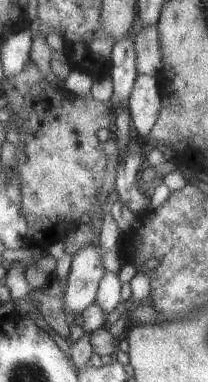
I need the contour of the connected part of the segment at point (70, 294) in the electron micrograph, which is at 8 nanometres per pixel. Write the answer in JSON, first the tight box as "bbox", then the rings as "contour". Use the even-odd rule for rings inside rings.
{"bbox":[64,245,105,316],"contour":[[[87,245],[72,257],[64,297],[64,305],[70,316],[82,314],[96,302],[105,273],[103,249],[99,245]]]}

